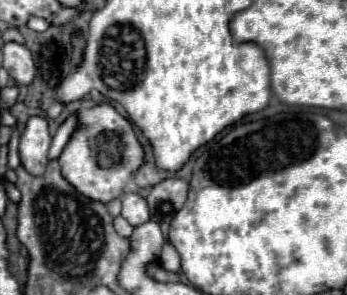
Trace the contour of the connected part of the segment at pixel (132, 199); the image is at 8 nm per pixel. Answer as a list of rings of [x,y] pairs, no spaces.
[[[129,192],[123,196],[123,210],[121,216],[131,224],[131,226],[139,226],[145,224],[151,216],[149,216],[149,206],[145,202],[145,198],[141,198],[135,192]]]

